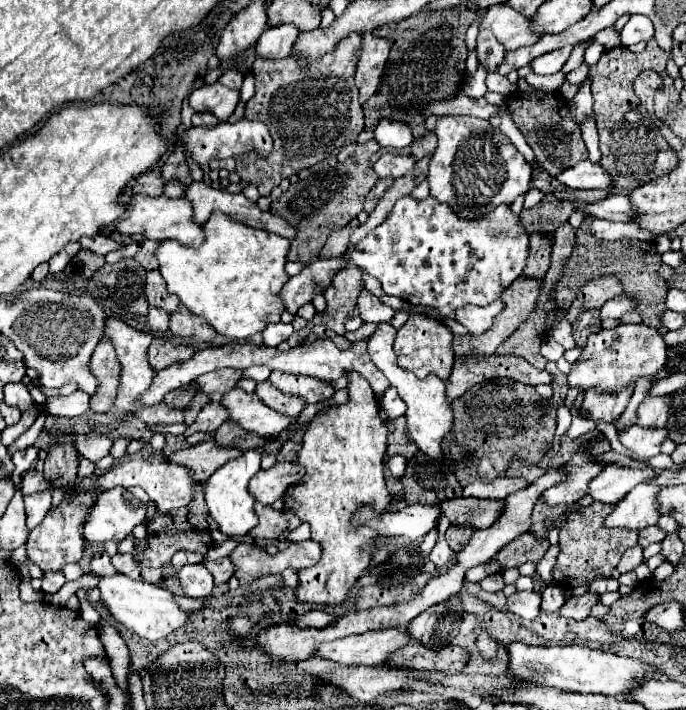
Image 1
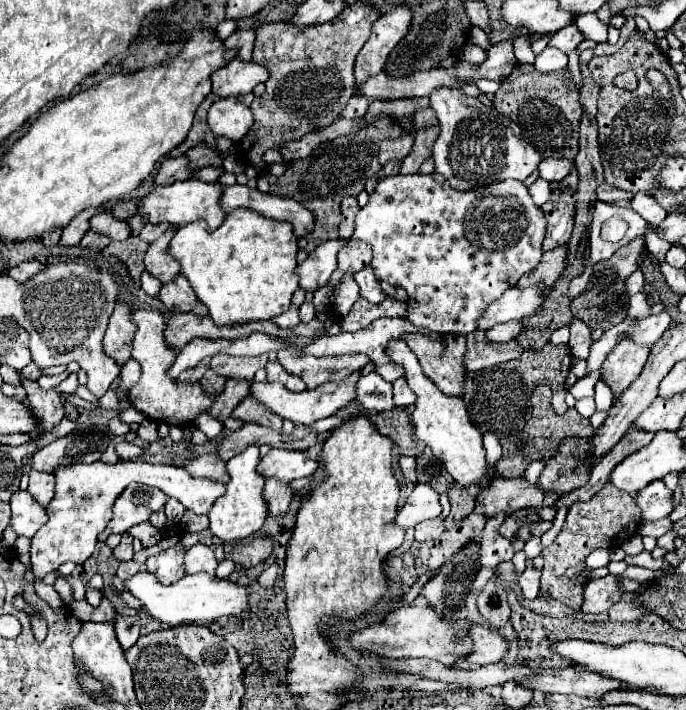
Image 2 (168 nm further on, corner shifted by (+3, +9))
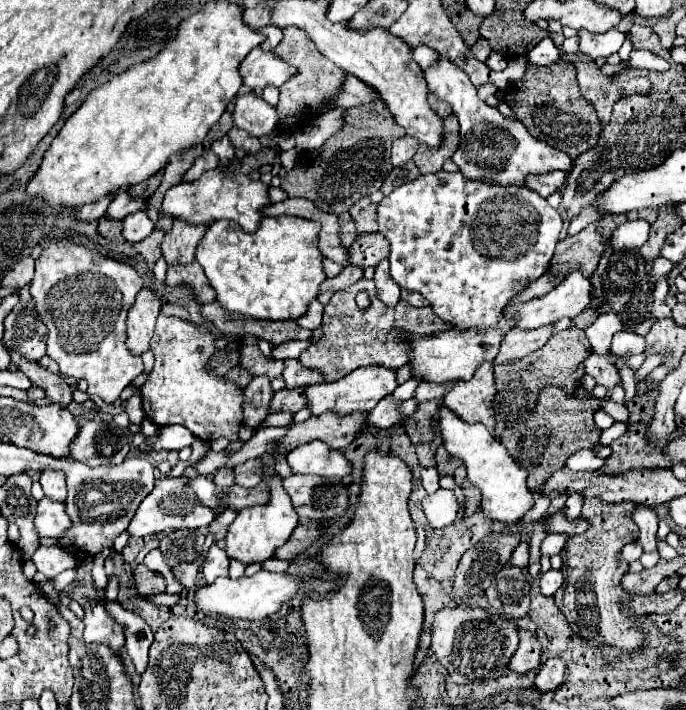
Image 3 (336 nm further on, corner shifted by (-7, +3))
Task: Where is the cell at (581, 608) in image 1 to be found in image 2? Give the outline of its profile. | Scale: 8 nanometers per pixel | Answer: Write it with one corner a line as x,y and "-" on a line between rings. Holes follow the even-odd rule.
608,574
604,578
598,578
598,580
590,580
584,586
582,612
598,614
598,612
608,610
614,602
618,602
620,600
620,592
618,592
616,582
618,582
618,578
612,576
612,574

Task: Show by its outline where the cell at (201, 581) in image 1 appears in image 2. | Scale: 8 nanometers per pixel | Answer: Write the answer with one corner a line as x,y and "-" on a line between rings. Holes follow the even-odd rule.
196,544
192,546
186,556
184,556
184,570
186,574
200,574
200,572
206,572
210,576
216,574
216,558
214,558
214,552
212,548
204,546
204,544

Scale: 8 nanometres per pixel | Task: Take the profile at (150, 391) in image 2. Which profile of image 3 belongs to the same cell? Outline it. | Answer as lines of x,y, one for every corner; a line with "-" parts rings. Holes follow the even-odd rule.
160,314
150,340
156,364
148,382
140,388
142,404
146,416
158,426
182,424
200,440
216,440
224,436
230,442
236,442
244,420
244,392
238,384
228,384
224,378
208,372
206,366
216,348
214,340
214,334
200,332
192,322

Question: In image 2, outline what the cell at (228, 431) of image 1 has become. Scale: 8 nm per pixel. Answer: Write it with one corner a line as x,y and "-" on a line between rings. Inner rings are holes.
246,396
234,408
234,414
230,414
230,418
240,420
240,422
254,422
254,424
266,426
270,430
282,430
282,418
278,418
272,412
266,412
266,408
258,406
258,402
254,402
252,396

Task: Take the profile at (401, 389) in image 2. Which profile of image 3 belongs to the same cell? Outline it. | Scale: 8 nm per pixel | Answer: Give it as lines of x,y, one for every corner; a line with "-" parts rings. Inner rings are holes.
422,382
414,394
414,398
418,402
426,402
426,400
434,400
434,398
442,398
448,388
452,388
452,384
456,382
448,382
448,384
432,384
432,382

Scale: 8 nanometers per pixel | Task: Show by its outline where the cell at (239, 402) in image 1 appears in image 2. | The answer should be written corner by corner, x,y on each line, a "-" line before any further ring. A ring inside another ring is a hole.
358,372
350,374
342,382
326,382
324,386
318,386
314,390
304,390
304,392
290,392
280,384
270,384
270,382
250,382
250,396
254,396
264,408
268,408
272,414
290,420
292,424
312,424
320,418
332,416
336,410
344,408
350,400
356,398
356,380
360,378

